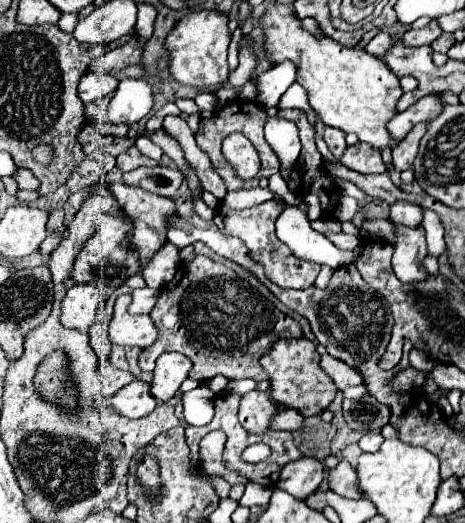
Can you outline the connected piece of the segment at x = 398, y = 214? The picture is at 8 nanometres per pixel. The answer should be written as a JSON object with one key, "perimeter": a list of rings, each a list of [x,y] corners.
{"perimeter":[[[395,201],[391,205],[391,215],[389,215],[391,221],[399,221],[403,225],[411,225],[411,227],[417,227],[421,223],[421,209],[409,201]]]}

